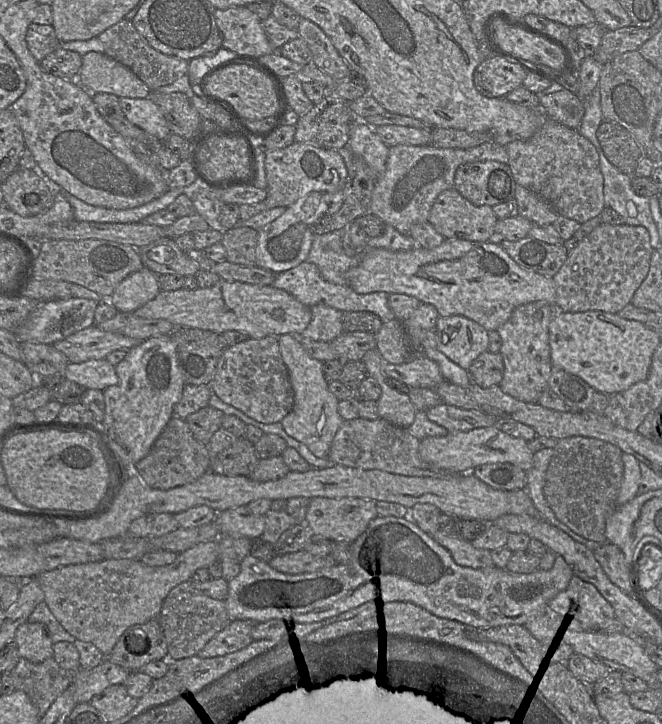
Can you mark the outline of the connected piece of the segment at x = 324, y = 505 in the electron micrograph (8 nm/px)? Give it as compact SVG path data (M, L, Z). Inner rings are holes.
M315 497L310 499L305 524L314 536L355 541L377 516L374 500Z

